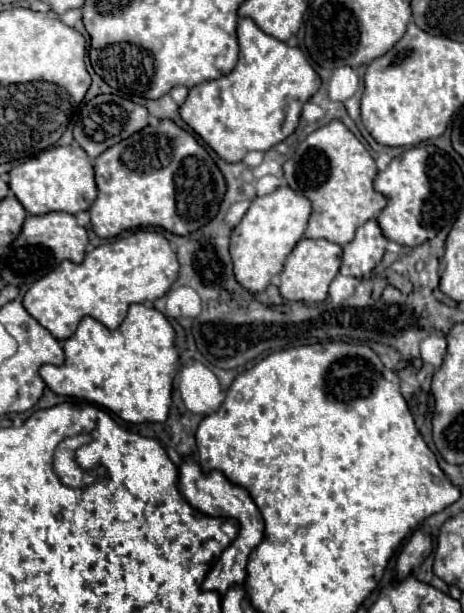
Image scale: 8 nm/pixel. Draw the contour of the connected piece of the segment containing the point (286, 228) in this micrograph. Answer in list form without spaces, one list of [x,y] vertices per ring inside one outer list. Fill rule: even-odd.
[[[282,185],[268,195],[256,197],[230,237],[230,255],[234,261],[236,281],[244,289],[264,291],[272,277],[282,271],[290,251],[304,237],[310,215],[312,203],[306,197],[294,193],[288,185]]]

